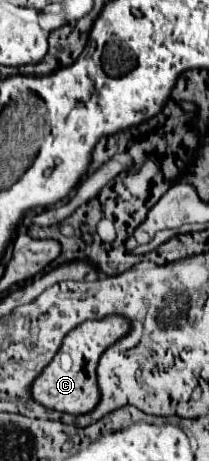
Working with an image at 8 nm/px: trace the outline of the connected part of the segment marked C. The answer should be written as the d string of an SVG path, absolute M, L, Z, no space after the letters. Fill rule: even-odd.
M109 316L103 320L87 320L73 328L61 342L59 352L51 364L33 382L31 394L45 408L67 412L67 414L89 414L101 400L101 390L97 384L97 364L101 354L129 332L129 320L121 316Z

